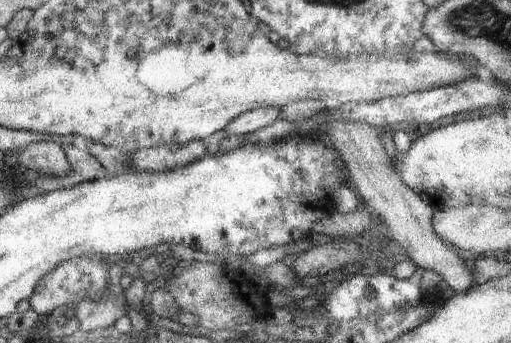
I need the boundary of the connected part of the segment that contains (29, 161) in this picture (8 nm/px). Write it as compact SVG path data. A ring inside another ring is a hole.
M41 141L29 144L19 153L21 163L26 171L36 175L65 179L72 173L72 167L59 144L51 141Z

